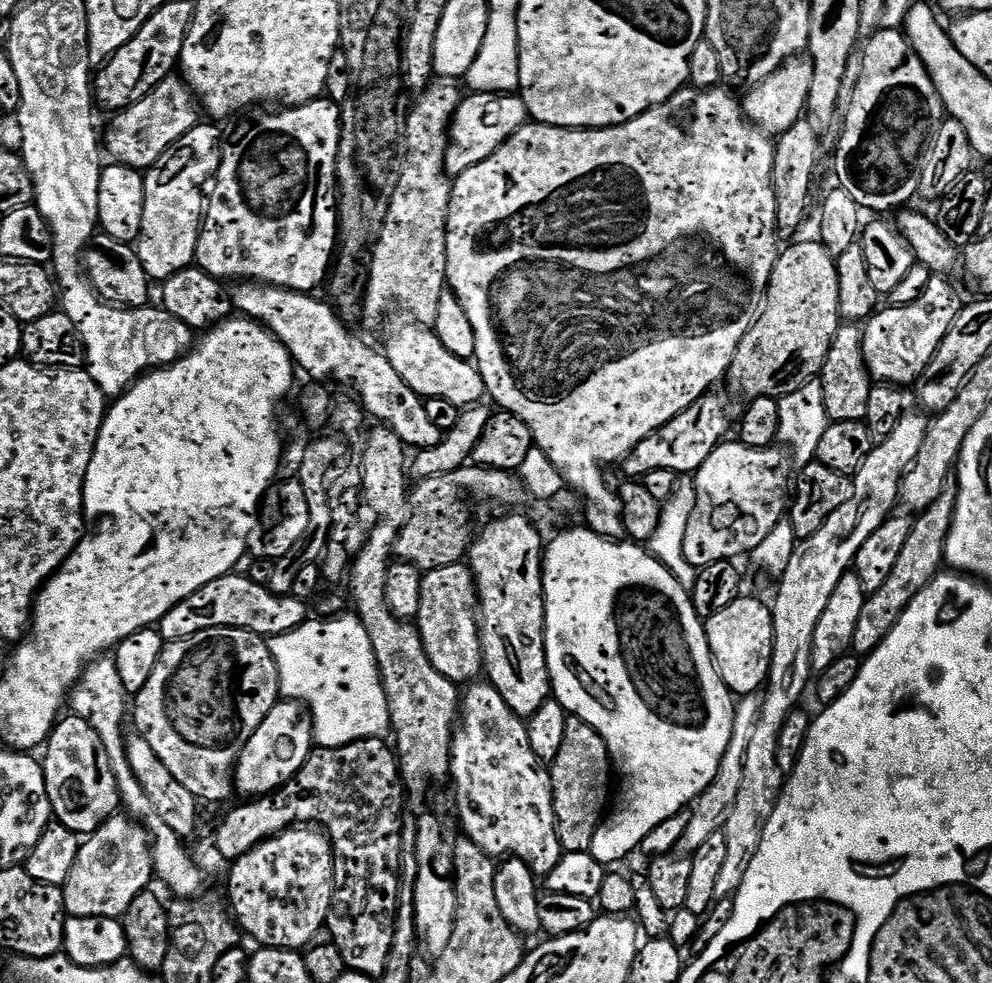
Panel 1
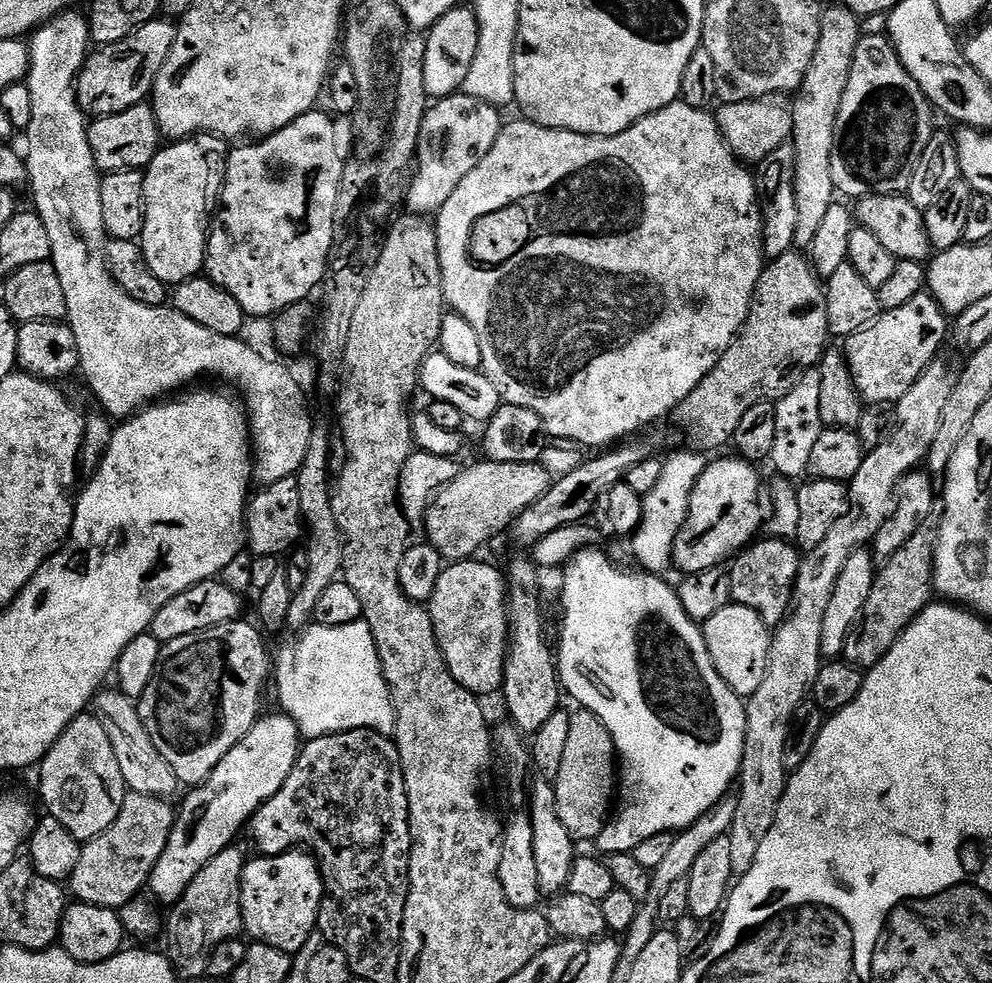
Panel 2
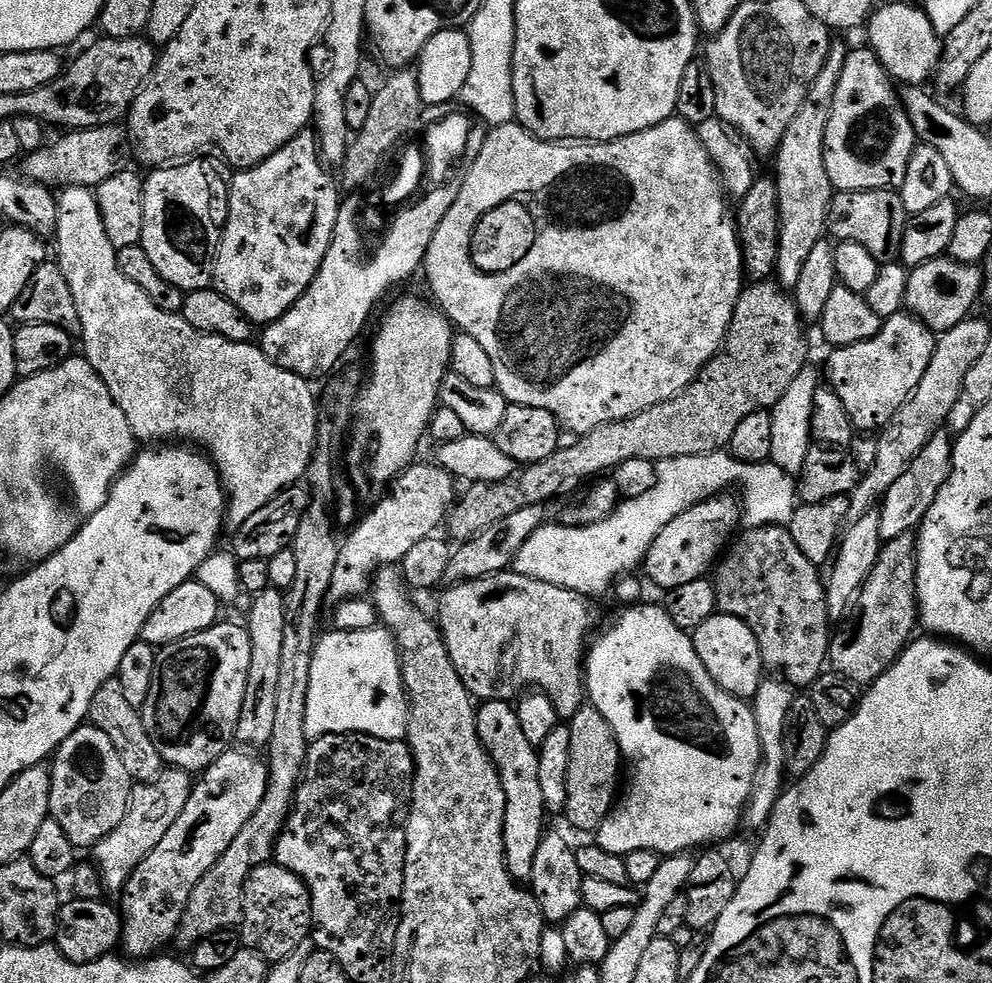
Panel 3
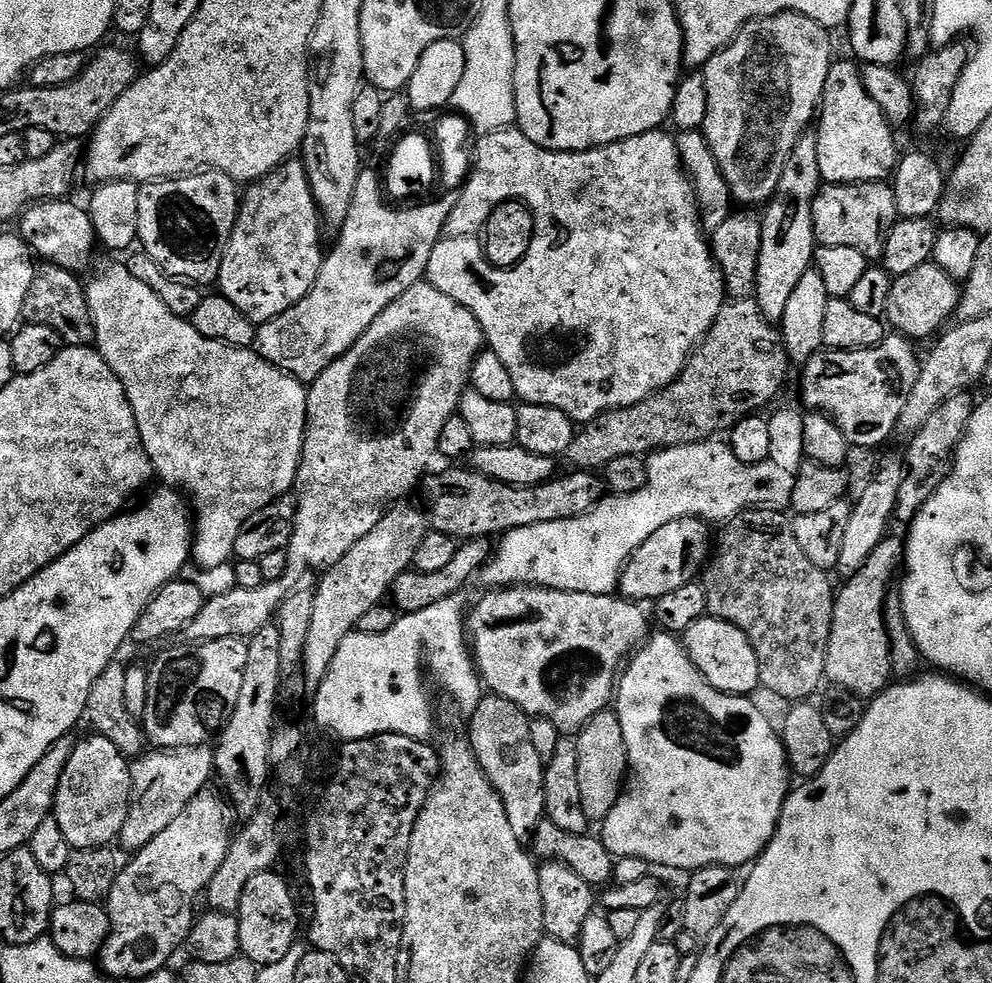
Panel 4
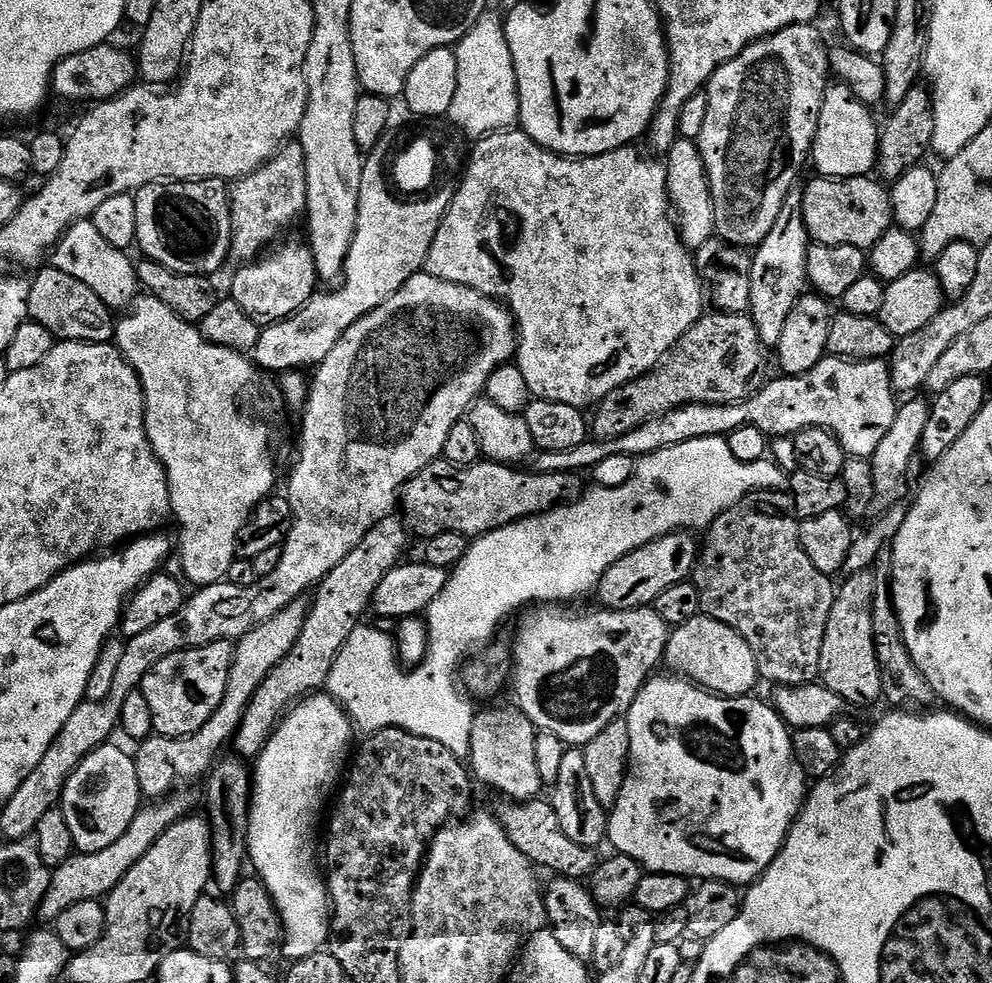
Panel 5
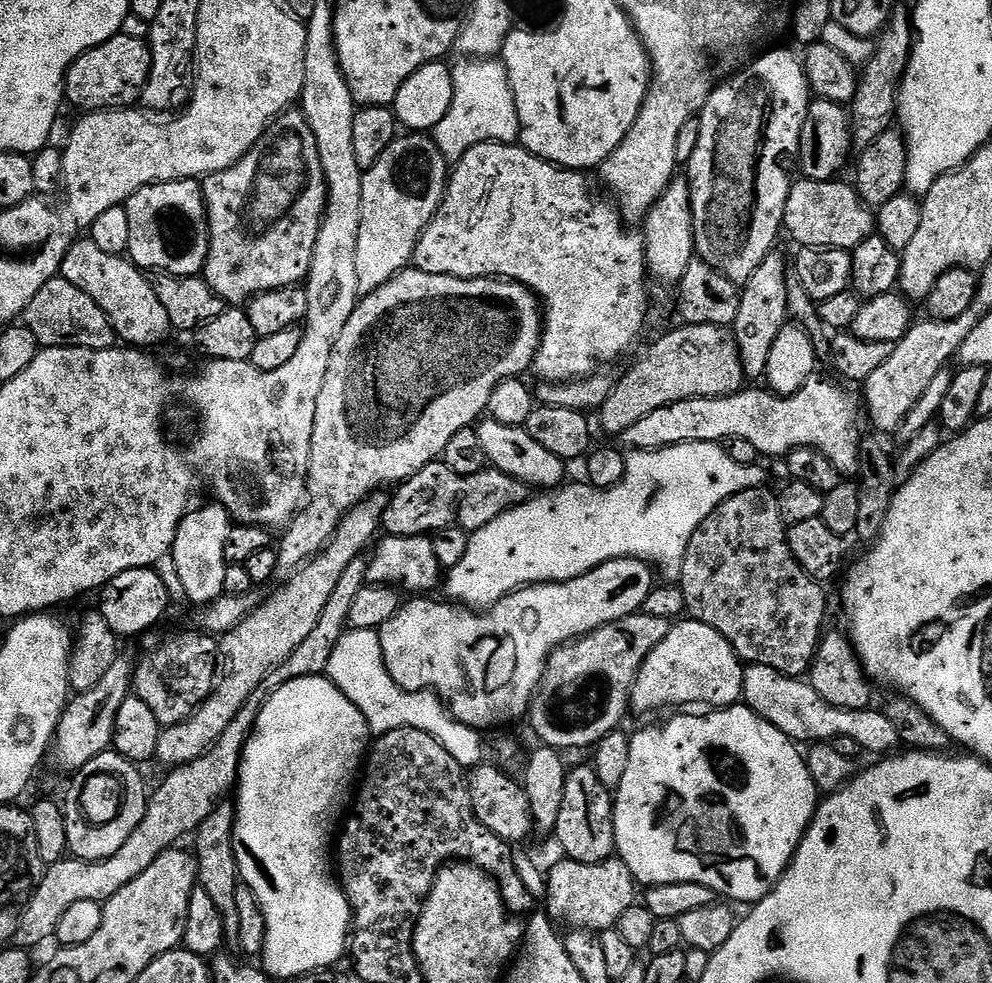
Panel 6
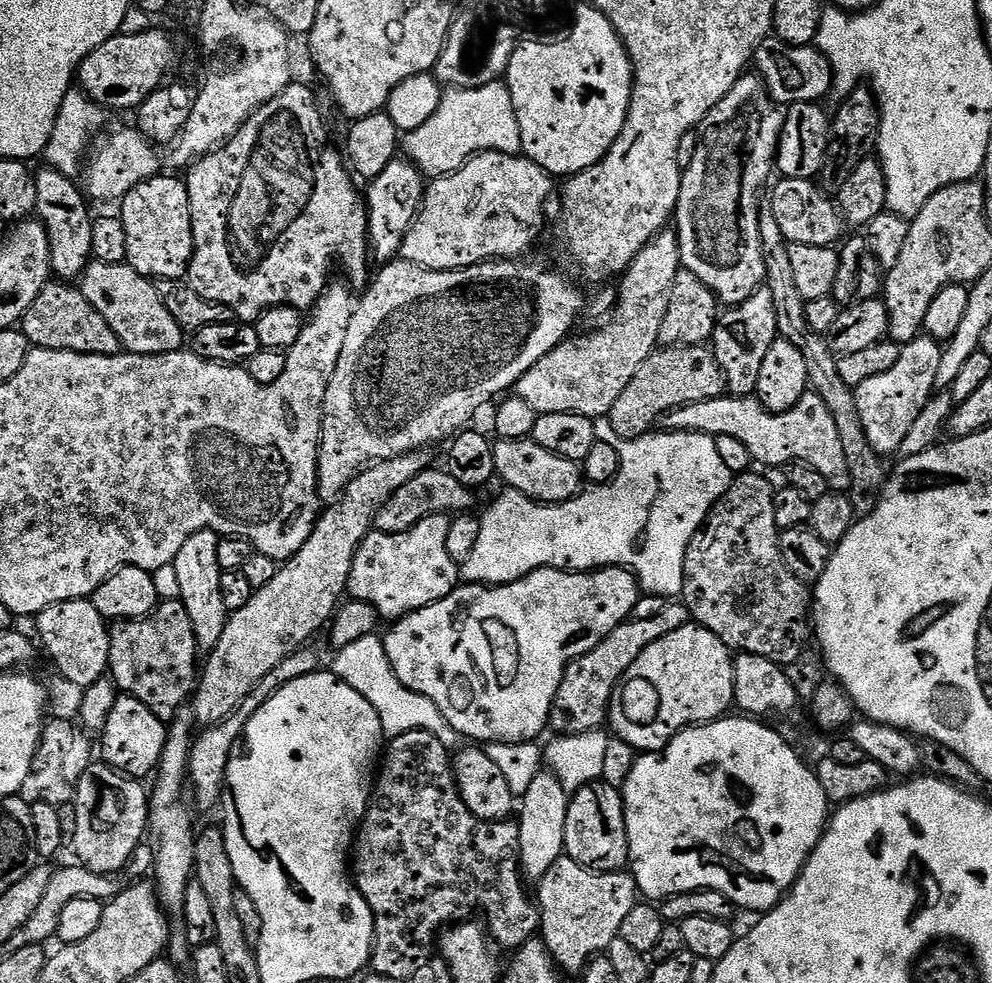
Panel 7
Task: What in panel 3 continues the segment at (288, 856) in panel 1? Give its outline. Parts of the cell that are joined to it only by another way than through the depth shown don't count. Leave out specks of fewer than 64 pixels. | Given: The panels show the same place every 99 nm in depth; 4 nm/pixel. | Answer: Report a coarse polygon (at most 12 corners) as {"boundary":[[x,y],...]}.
{"boundary":[[275,862],[244,887],[242,944],[285,960],[312,930],[308,887]]}

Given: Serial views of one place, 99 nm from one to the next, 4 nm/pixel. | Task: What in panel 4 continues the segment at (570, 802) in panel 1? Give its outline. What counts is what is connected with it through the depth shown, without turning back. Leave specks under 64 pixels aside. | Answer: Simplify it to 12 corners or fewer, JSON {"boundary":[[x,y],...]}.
{"boundary":[[613,709],[576,736],[578,786],[590,822],[617,804],[628,751]]}

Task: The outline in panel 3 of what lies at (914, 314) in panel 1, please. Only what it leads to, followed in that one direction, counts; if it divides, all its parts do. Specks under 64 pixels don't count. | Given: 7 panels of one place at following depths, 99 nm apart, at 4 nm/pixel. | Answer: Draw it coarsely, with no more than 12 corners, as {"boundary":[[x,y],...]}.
{"boundary":[[907,311],[832,348],[826,384],[857,433],[902,410],[937,333]]}

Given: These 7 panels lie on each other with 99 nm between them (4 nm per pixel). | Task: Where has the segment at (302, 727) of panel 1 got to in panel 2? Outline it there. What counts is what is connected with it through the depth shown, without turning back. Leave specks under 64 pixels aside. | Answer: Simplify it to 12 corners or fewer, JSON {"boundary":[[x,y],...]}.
{"boundary":[[265,715],[178,808],[147,882],[179,902],[282,790],[302,737]]}

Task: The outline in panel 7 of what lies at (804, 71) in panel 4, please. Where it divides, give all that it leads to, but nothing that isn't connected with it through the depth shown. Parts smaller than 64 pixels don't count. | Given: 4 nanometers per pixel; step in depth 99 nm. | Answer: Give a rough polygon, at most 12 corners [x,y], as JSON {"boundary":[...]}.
{"boundary":[[755,75],[680,177],[683,271],[724,306],[765,283],[760,188],[784,118]]}

